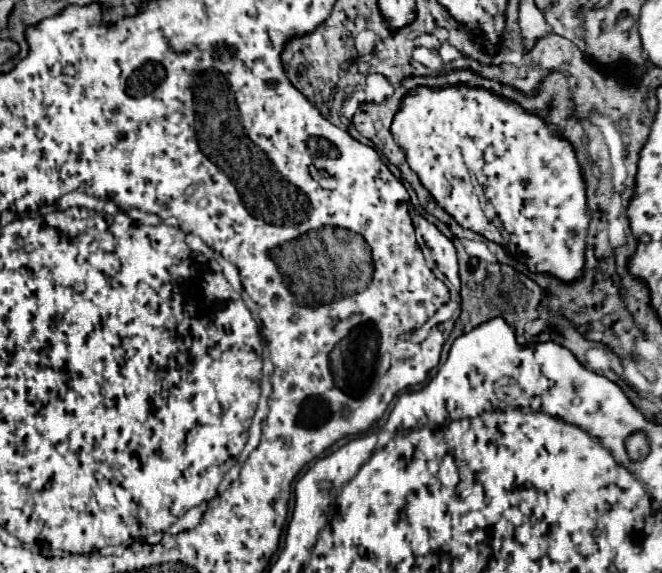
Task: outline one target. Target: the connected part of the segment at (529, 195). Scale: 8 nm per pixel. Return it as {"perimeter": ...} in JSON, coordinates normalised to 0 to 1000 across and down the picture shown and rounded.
{"perimeter":[[[701,148],[680,155],[628,152],[622,166],[607,173],[607,187],[592,215],[592,232],[601,239],[616,288],[628,298],[637,323],[698,396],[755,424],[770,445],[795,445],[795,466],[804,476],[831,476],[843,487],[870,487],[870,480],[876,480],[891,386],[885,326],[864,253],[831,232],[816,204],[734,155],[710,155]]]}

